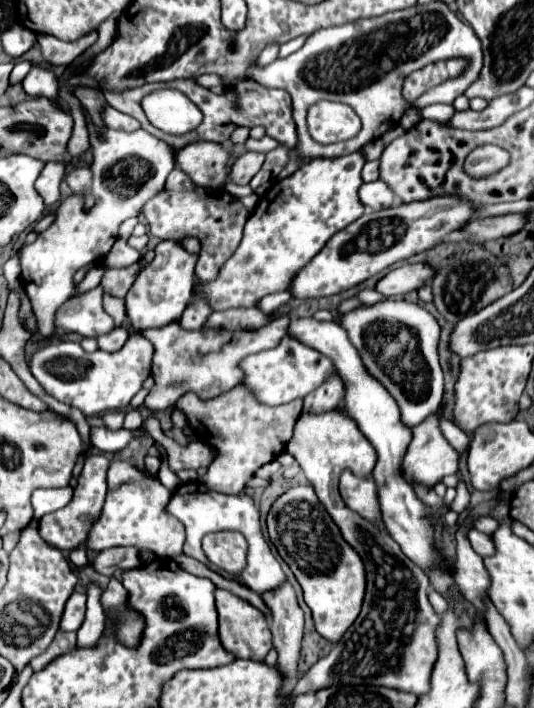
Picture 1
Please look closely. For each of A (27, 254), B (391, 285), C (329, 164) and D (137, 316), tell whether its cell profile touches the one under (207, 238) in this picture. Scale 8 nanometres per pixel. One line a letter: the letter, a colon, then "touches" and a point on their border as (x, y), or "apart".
A: touches (157, 193)
B: apart
C: touches (230, 256)
D: touches (195, 267)

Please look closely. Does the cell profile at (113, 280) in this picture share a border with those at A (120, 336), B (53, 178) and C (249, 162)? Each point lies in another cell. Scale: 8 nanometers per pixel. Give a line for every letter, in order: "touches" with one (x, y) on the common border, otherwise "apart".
A: apart
B: apart
C: apart

